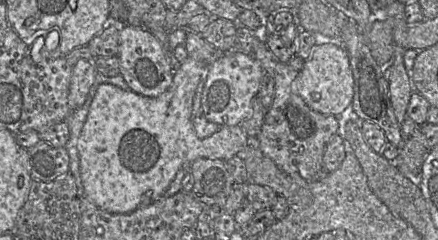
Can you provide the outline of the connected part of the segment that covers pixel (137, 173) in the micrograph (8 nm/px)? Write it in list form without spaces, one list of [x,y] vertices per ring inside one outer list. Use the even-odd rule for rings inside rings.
[[[189,56],[174,70],[170,87],[157,97],[123,90],[109,83],[102,83],[97,87],[78,140],[81,182],[85,197],[92,204],[109,213],[131,213],[164,196],[177,172],[190,166],[195,160],[227,161],[236,155],[242,156],[248,146],[258,145],[257,137],[249,137],[242,126],[220,127],[208,138],[197,137],[193,125],[193,101],[203,75],[203,67],[204,65]],[[147,191],[152,192],[152,200],[146,198]]]

